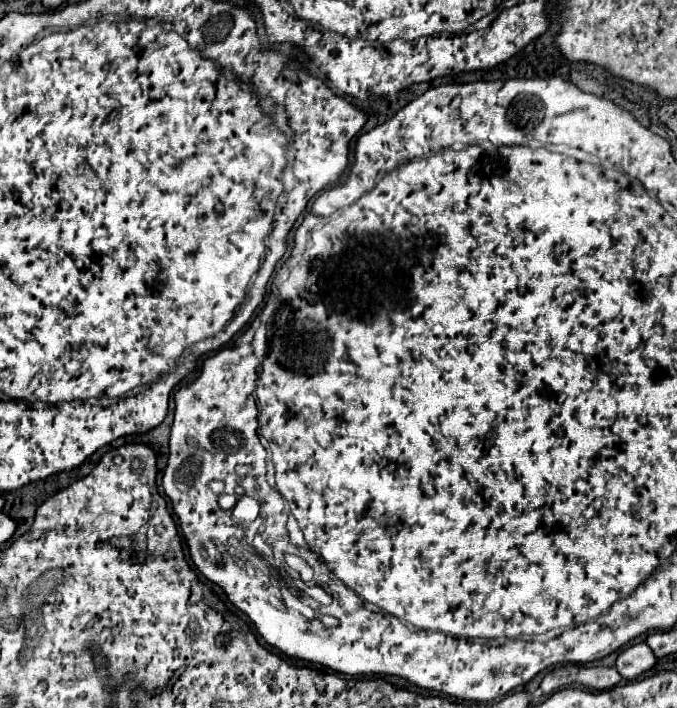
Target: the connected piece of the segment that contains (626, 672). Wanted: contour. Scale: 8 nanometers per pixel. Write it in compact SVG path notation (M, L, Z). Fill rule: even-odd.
M635 643L619 653L615 669L623 679L637 679L641 673L649 671L655 665L655 655L645 643Z

